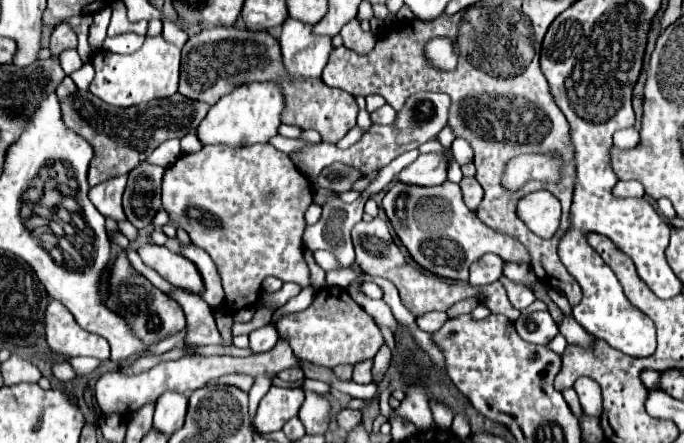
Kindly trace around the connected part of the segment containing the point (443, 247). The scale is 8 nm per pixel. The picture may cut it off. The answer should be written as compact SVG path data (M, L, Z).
M396 181L384 195L382 209L386 211L394 233L408 249L414 263L442 279L468 281L468 267L488 251L494 251L506 261L530 263L528 251L516 239L492 231L472 215L472 211L464 205L460 185L456 183L444 181L438 187L414 187Z

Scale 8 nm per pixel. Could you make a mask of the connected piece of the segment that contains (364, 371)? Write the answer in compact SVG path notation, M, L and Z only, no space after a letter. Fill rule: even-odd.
M370 359L364 363L356 363L354 381L356 383L370 383L372 381L372 361Z

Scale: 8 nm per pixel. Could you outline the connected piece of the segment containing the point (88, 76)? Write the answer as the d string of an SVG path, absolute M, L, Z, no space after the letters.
M90 62L85 63L78 71L70 75L75 85L80 90L87 90L92 79L94 78L95 70Z

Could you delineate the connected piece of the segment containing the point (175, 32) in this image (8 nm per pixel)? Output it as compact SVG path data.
M164 21L164 31L162 31L162 35L166 37L166 41L170 41L170 43L174 43L174 45L178 45L178 47L182 47L182 45L188 41L186 31L178 29L174 23L168 23L168 21Z

